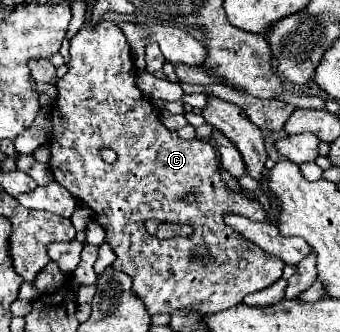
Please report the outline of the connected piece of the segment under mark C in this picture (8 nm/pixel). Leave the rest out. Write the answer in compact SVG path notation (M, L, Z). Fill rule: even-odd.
M87 21L79 33L71 39L71 69L57 81L57 103L53 109L53 135L51 135L51 159L49 169L55 181L61 183L77 201L91 207L97 221L105 227L107 241L113 247L117 259L115 269L133 277L133 291L145 301L151 315L171 313L187 307L201 313L219 313L231 309L243 301L245 295L261 291L273 285L281 275L285 263L267 255L261 247L255 247L249 239L243 239L235 229L223 223L223 213L245 213L253 219L265 219L265 211L259 201L249 201L239 193L231 193L219 173L217 149L201 139L181 139L177 131L169 131L161 121L151 99L145 97L135 85L135 65L131 59L131 47L119 27L111 21L91 23ZM111 147L117 151L117 161L107 165L99 149ZM193 193L195 201L187 203L185 195ZM147 219L187 223L193 227L189 237L157 239L145 229Z

